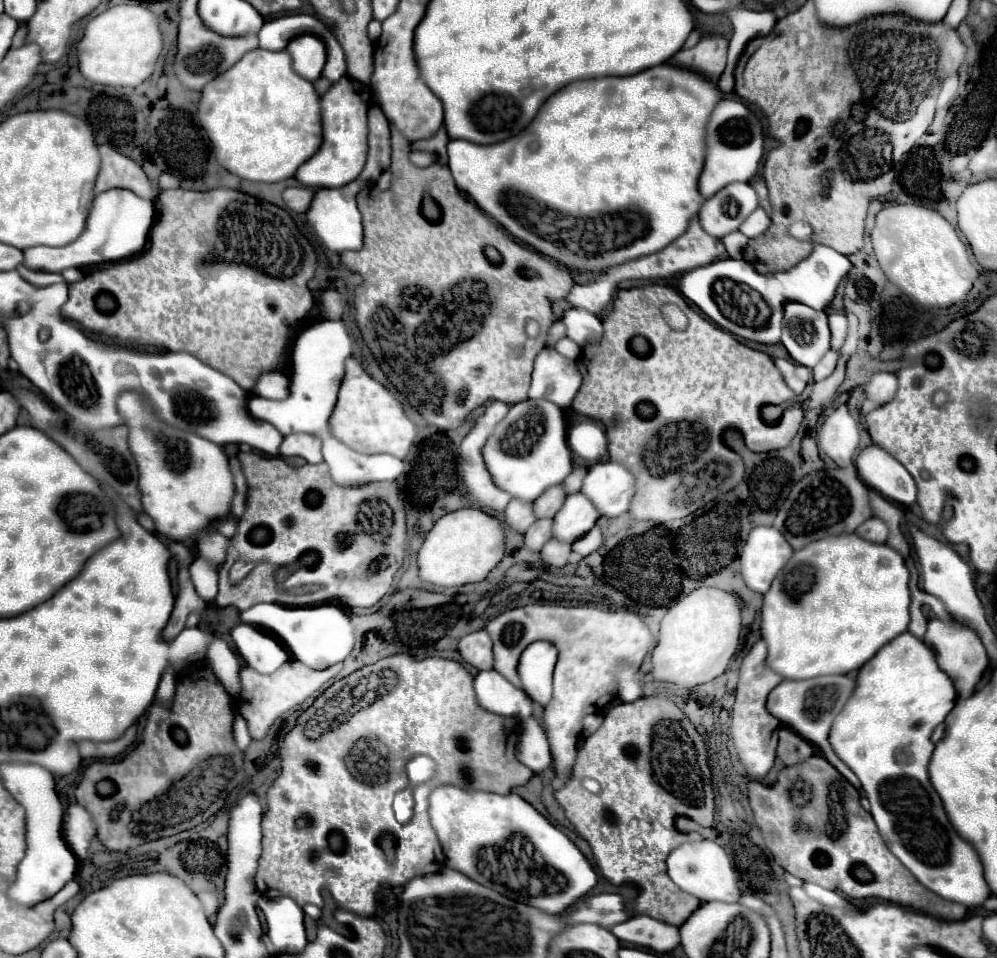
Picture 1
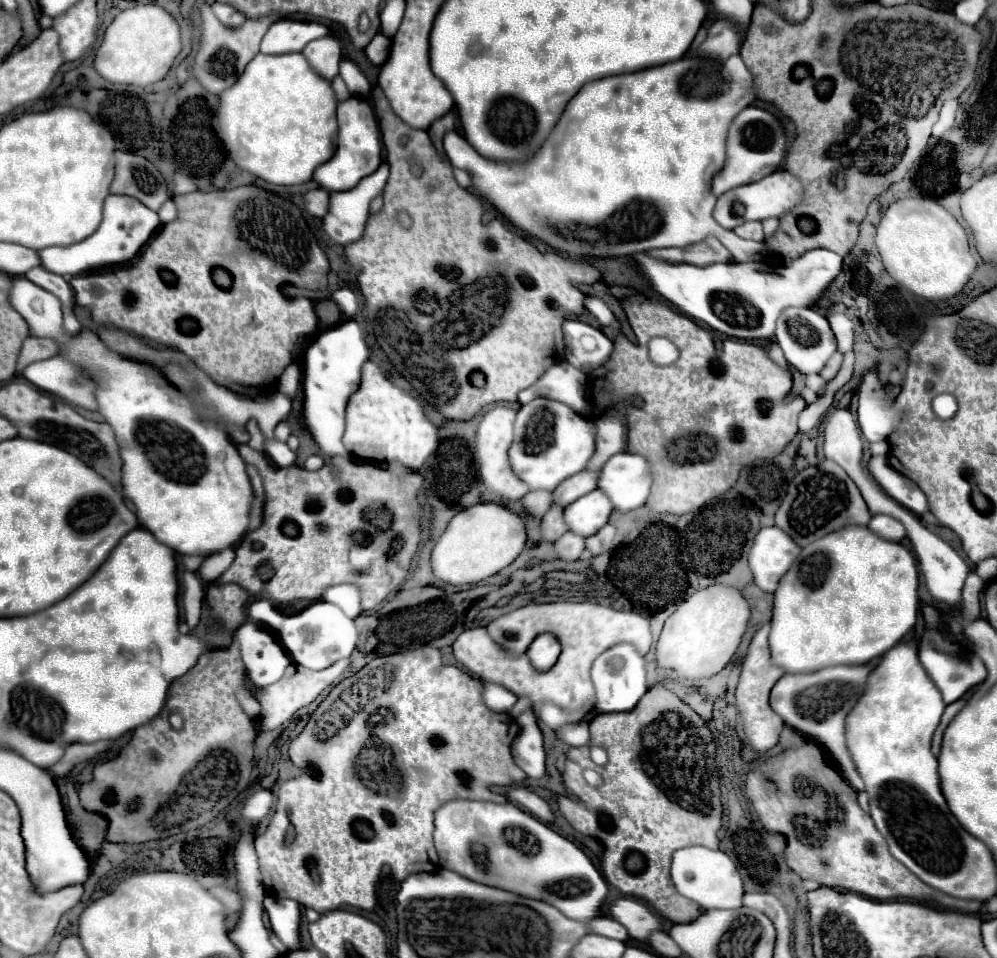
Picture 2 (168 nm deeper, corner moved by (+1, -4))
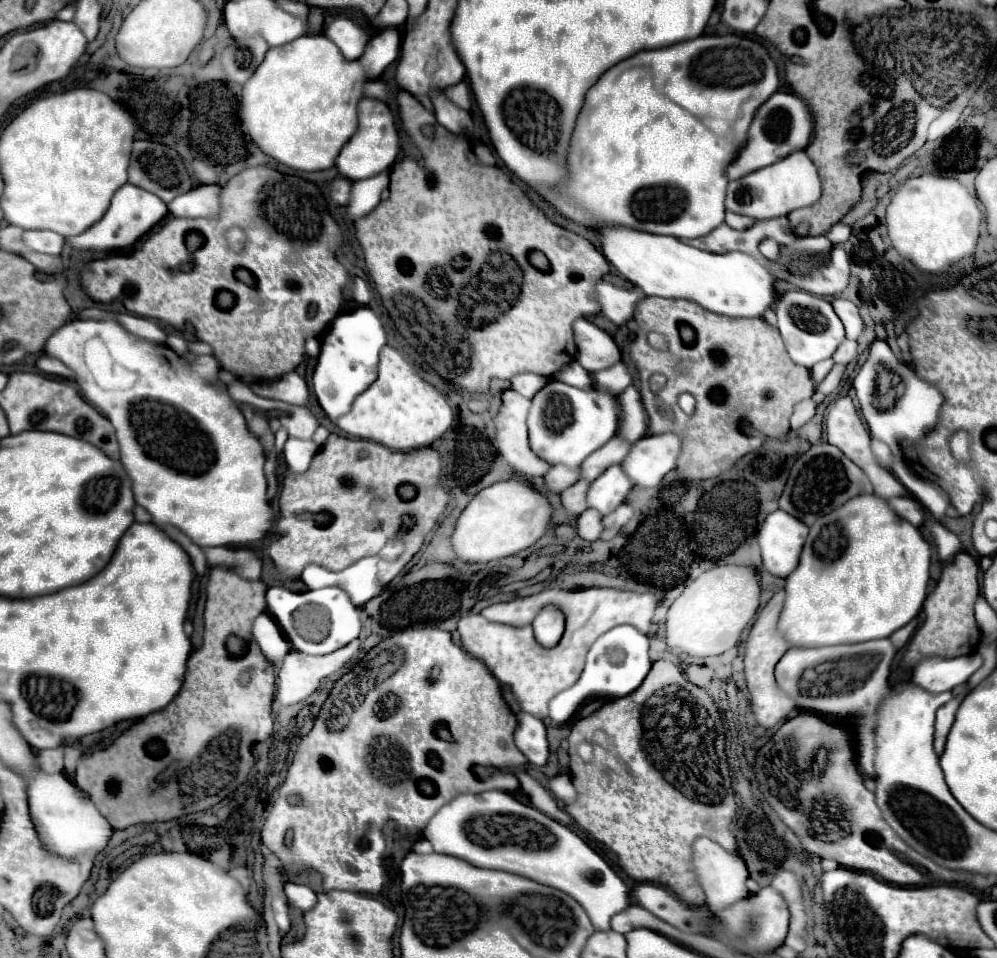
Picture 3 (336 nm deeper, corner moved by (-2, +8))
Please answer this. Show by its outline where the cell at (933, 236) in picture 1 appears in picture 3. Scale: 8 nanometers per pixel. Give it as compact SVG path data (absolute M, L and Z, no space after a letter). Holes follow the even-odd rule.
M925 173L921 177L907 179L887 207L887 231L893 247L901 257L909 259L923 273L943 273L951 263L969 257L975 251L975 243L979 239L979 225L981 209L975 193L969 193L969 189L963 187L957 179L945 175Z

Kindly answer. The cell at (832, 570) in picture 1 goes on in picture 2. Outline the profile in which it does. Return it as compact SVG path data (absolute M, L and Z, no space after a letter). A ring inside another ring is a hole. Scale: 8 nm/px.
M844 527L840 531L828 533L820 541L814 541L812 545L806 545L800 553L800 557L794 561L790 571L780 579L780 585L774 593L774 607L772 607L772 621L770 621L770 653L772 661L784 669L784 673L814 673L816 669L826 669L832 665L866 665L878 657L882 657L890 647L894 647L898 641L904 639L904 635L914 627L918 615L918 569L912 553L902 547L900 543L884 541L876 537L868 527Z

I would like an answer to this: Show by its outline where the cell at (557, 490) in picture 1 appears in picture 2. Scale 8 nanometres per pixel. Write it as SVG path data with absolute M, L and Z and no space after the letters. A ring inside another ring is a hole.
M582 471L582 473L576 473L574 477L568 477L564 483L560 483L554 489L554 493L552 493L554 505L566 507L572 501L576 501L578 497L594 491L596 489L596 479L598 479L598 473L590 473L590 471Z

